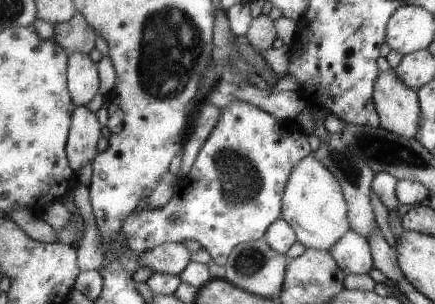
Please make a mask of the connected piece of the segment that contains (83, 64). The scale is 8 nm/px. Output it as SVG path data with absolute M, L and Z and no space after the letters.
M76 52L73 56L69 57L68 61L68 93L76 106L87 106L91 101L91 97L95 95L95 91L99 89L99 77L97 77L97 65L89 59L89 54Z

